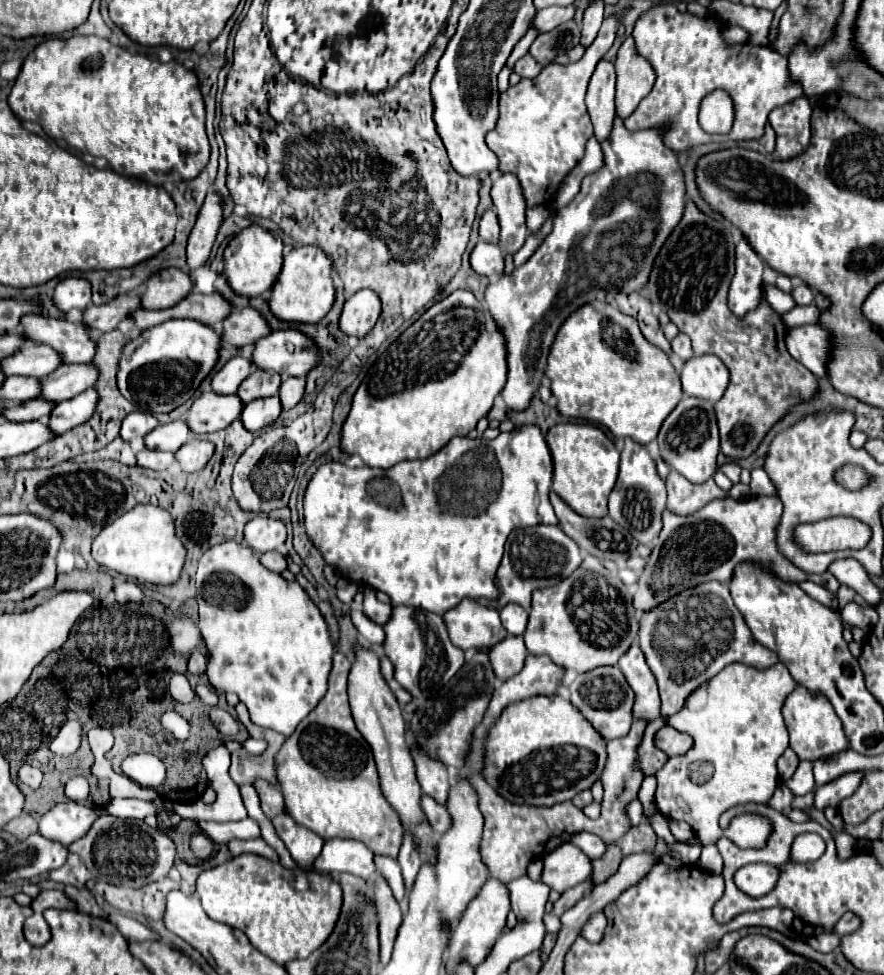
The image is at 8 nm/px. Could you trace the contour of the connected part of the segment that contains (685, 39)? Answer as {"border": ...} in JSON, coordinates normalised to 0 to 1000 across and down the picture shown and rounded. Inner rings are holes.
{"border":[[[743,5],[721,19],[716,30],[721,52],[739,67],[743,83],[734,99],[705,124],[712,134],[755,126],[752,149],[768,157],[795,147],[850,145],[865,136],[868,118],[877,110],[910,98],[906,87],[893,82],[888,57],[879,56],[871,47],[842,44],[822,48],[816,32],[818,24],[811,17],[788,19],[786,15],[770,13],[764,5]],[[800,89],[818,89],[831,106],[831,128],[822,138],[802,138],[788,126],[791,106],[800,97]]]}

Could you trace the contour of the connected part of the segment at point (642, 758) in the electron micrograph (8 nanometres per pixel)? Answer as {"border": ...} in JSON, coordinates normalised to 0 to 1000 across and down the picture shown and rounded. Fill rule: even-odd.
{"border":[[[745,735],[743,739],[734,742],[732,748],[730,748],[730,756],[723,764],[723,783],[725,783],[725,789],[727,789],[730,795],[743,793],[757,778],[748,768],[741,766],[741,752],[752,744],[755,744],[755,737]]]}

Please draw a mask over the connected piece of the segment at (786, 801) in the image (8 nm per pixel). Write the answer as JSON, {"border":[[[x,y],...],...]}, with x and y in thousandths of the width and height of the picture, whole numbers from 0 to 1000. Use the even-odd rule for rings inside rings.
{"border":[[[883,801],[879,805],[879,811],[877,811],[874,819],[870,819],[870,826],[879,828],[879,832],[893,832],[895,830],[895,822],[897,822],[895,809],[888,805],[888,801]]]}

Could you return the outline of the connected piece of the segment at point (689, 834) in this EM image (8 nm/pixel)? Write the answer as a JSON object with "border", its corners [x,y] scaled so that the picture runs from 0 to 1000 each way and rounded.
{"border":[[[759,842],[759,854],[768,865],[777,865],[784,861],[784,850],[775,842]]]}

